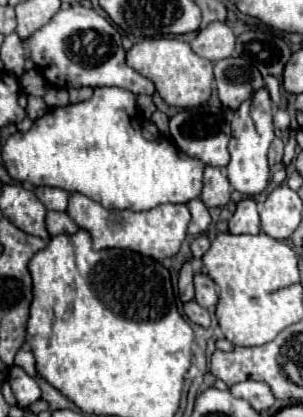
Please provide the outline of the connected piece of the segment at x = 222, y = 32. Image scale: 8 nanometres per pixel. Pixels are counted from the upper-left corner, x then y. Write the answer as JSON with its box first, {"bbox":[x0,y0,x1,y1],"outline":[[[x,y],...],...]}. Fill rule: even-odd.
{"bbox":[190,23,234,61],"outline":[[[210,23],[190,43],[196,55],[208,61],[220,61],[234,53],[234,33],[226,23]]]}

